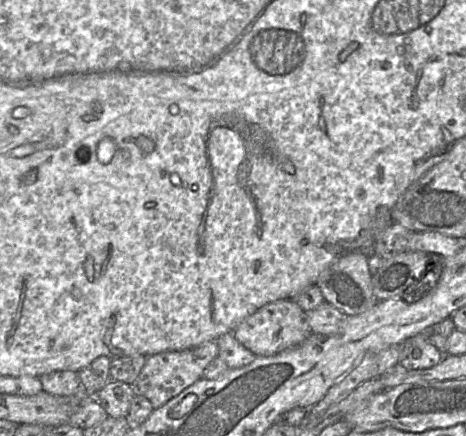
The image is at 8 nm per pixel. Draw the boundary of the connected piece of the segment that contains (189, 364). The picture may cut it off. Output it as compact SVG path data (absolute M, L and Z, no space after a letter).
M207 341L199 346L183 351L166 351L146 358L145 364L133 384L136 392L146 397L153 409L165 405L184 389L202 378L204 369L218 357L218 345L215 341Z

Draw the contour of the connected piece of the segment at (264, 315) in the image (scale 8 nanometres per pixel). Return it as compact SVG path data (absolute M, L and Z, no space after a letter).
M277 300L259 308L232 332L236 340L256 356L273 356L301 345L311 334L306 312L293 300Z

